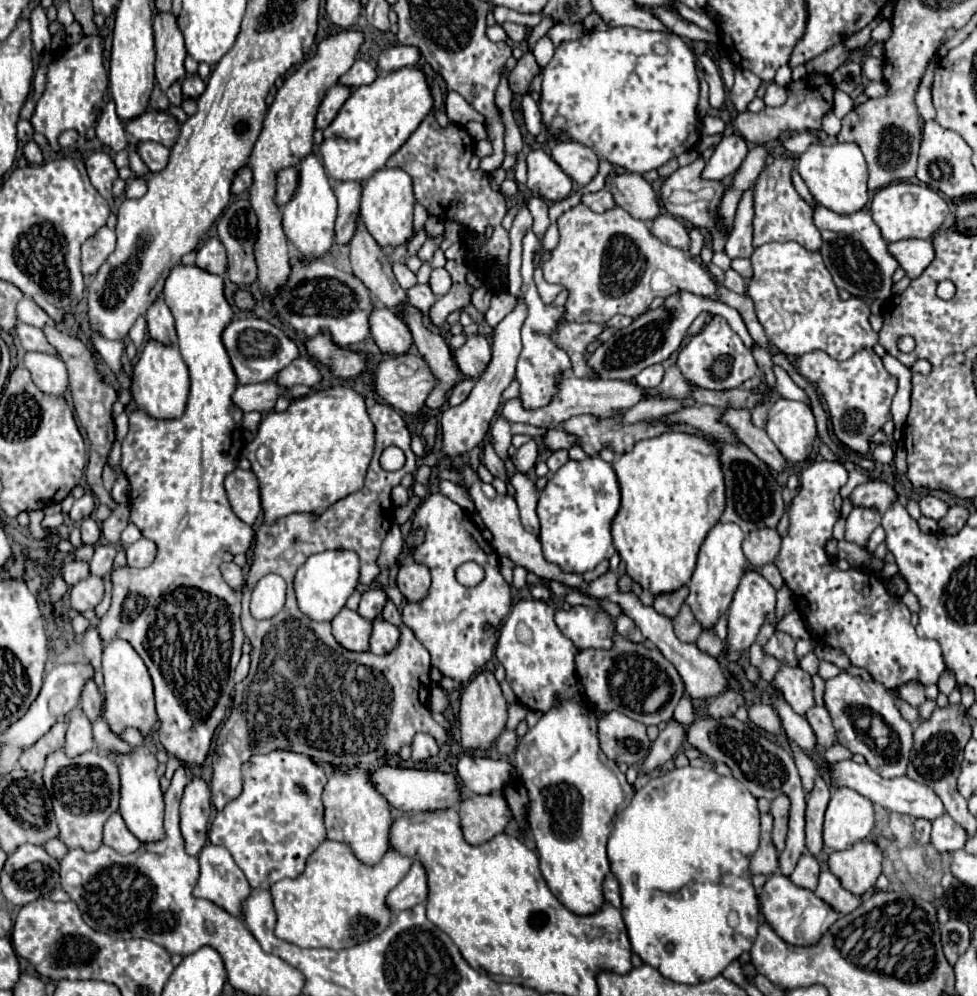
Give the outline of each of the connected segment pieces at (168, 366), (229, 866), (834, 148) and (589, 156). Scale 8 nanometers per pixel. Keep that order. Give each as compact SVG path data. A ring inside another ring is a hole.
M149 340L133 368L133 378L131 378L133 404L145 410L151 418L177 420L185 412L187 396L189 396L189 374L185 370L185 362L177 346L165 346Z
M209 844L199 852L199 866L201 866L201 876L193 890L193 896L207 898L213 904L221 906L223 910L227 910L231 916L243 918L243 900L251 894L251 886L249 886L245 874L241 872L241 868L235 864L233 856L223 846Z
M813 144L807 152L803 152L799 156L797 172L805 180L813 198L821 206L825 206L837 214L843 214L843 216L855 214L869 200L869 194L867 194L869 172L867 172L865 156L857 144L831 144L831 146Z
M557 142L551 156L563 168L563 172L581 186L587 186L599 168L597 154L581 142Z

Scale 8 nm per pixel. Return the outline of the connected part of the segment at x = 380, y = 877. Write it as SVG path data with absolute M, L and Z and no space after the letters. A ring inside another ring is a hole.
M325 840L307 858L305 870L295 880L279 880L269 892L277 914L275 936L301 948L343 950L381 934L391 922L385 896L411 868L407 856L389 850L375 866L361 864L343 842Z

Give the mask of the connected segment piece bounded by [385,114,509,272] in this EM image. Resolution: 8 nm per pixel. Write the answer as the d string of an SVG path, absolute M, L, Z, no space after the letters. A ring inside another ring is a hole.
M429 114L419 124L419 128L409 136L409 140L387 160L385 166L387 168L401 168L401 170L405 170L411 176L415 198L427 208L429 214L435 214L441 220L457 220L457 222L461 222L463 224L463 240L465 240L467 248L473 248L473 246L481 244L485 228L487 226L493 228L491 240L481 246L481 250L479 250L479 254L475 258L475 266L481 268L483 272L489 272L489 266L495 266L499 262L507 262L507 256L509 256L509 234L501 226L501 220L503 220L503 216L507 212L507 206L505 206L503 194L491 190L491 186L489 186L489 174L485 174L483 170L477 170L477 172L469 170L469 160L471 160L473 152L475 152L475 140L465 132L465 128L455 126L455 124L451 124L449 128L441 128L437 124L435 116Z

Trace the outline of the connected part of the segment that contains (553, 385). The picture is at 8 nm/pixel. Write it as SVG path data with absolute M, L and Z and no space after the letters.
M527 230L523 236L523 266L521 266L521 276L523 276L521 292L523 292L523 300L527 304L527 320L525 320L523 332L521 332L523 352L517 362L517 382L519 382L519 390L521 390L521 404L527 410L547 406L553 400L553 396L557 394L559 380L571 370L569 356L549 340L549 334L557 328L557 320L561 318L563 308L543 304L537 294L535 282L533 282L533 254L539 248L541 248L541 244L539 244L537 236L531 230Z

